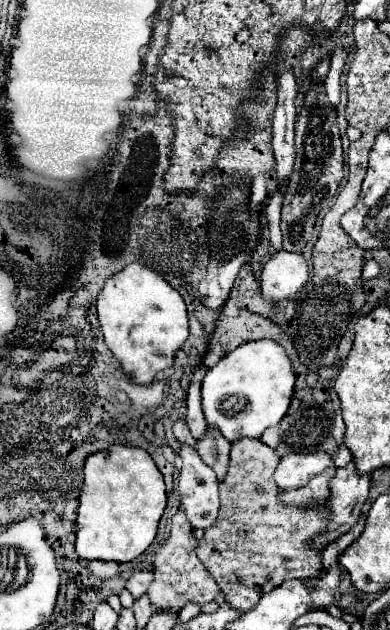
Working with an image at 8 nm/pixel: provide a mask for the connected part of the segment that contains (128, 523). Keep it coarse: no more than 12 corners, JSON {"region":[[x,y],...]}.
{"region":[[144,449],[88,455],[82,559],[134,561],[156,537],[166,485]]}

